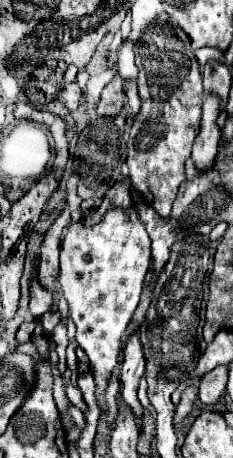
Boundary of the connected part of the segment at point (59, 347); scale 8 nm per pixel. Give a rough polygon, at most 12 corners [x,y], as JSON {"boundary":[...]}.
{"boundary":[[59,322],[51,340],[59,354],[59,372],[67,370],[65,348],[67,348],[67,326]]}

